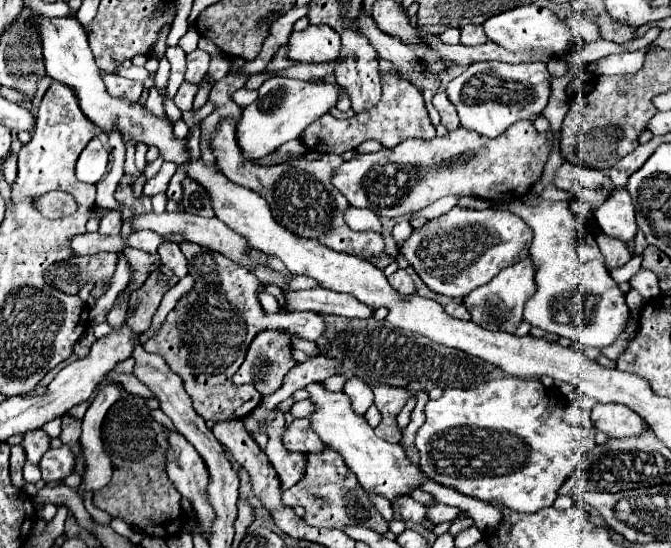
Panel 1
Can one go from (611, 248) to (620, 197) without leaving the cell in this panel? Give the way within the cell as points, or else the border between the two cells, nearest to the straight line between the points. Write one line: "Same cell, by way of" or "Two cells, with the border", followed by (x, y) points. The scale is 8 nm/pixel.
Two cells, with the border (600, 232), (602, 234), (609, 235), (609, 237), (622, 239), (624, 242), (627, 242)

